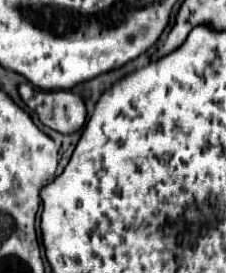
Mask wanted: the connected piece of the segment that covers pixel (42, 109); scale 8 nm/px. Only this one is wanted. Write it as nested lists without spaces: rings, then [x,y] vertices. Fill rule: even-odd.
[[[21,84],[23,102],[37,112],[43,126],[61,134],[77,132],[87,118],[85,102],[79,94],[67,90],[41,90],[31,84]]]

